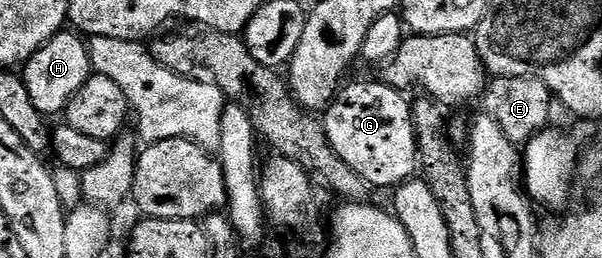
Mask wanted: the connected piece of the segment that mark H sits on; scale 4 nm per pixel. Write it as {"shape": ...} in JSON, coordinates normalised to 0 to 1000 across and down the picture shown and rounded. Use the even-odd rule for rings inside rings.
{"shape":[[[100,120],[61,194],[43,252],[37,256],[35,295],[42,337],[48,337],[48,372],[55,384],[61,430],[75,446],[103,442],[115,384],[135,353],[135,337],[153,295],[151,194],[146,163],[130,124]]]}

